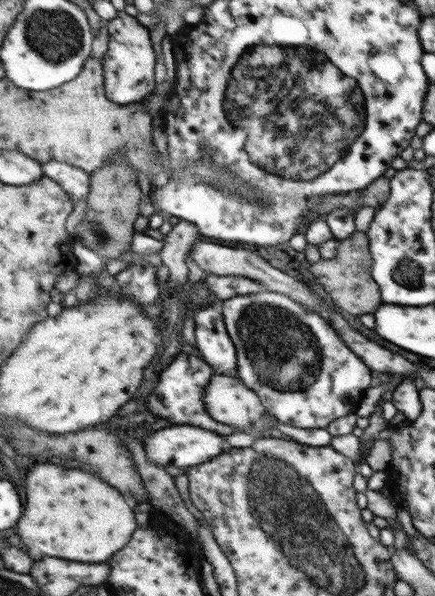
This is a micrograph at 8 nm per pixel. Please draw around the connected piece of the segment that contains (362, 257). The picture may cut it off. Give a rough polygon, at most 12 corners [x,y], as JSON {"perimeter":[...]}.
{"perimeter":[[355,231],[309,270],[339,308],[373,314],[368,237]]}

